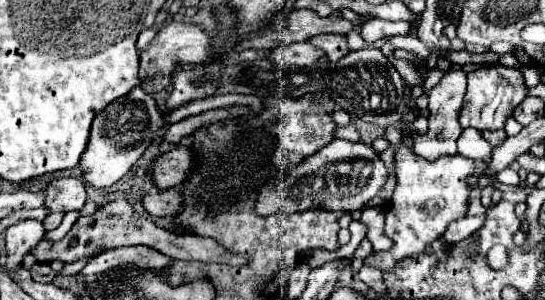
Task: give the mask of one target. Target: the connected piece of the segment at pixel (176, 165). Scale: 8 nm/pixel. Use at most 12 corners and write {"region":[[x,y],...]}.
{"region":[[174,147],[152,163],[160,189],[178,187],[194,151]]}

